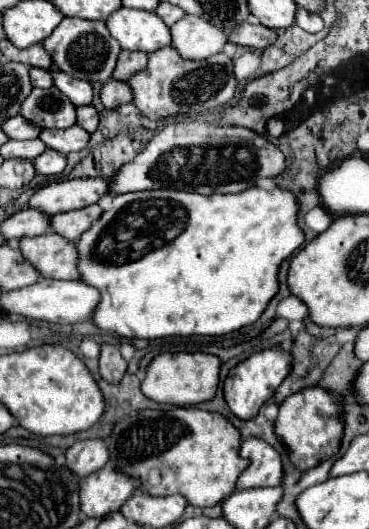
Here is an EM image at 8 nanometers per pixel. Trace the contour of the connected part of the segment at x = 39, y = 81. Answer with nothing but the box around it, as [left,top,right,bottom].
[30,67,52,89]

